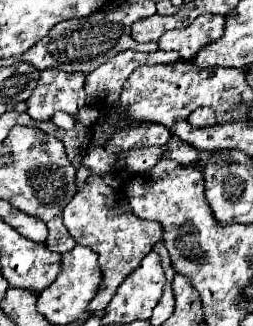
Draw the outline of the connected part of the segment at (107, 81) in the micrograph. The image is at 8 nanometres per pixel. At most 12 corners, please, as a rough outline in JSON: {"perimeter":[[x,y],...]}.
{"perimeter":[[125,50],[87,74],[87,104],[113,106],[143,64],[173,64],[179,54]]}

